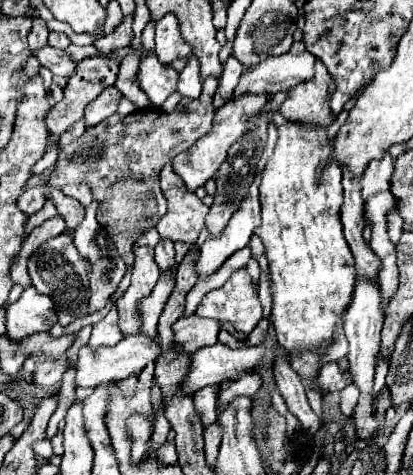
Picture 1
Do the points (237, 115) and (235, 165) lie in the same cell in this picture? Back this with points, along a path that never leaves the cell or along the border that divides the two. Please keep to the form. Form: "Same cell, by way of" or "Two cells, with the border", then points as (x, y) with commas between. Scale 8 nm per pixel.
Two cells, with the border (215, 176), (222, 163), (226, 162), (230, 147), (250, 127), (254, 126), (258, 113), (262, 112), (267, 100), (270, 98)

